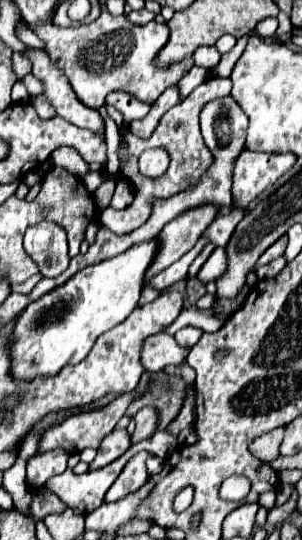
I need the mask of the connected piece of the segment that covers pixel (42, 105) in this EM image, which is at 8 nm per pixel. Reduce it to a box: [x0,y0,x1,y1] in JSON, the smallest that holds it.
[30,95,56,119]

